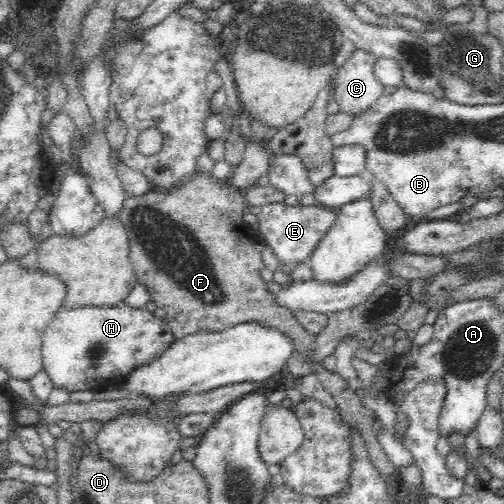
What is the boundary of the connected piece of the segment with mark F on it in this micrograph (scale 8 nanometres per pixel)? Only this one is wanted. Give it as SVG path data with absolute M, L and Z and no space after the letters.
M199 172L189 181L184 181L182 184L170 190L151 190L146 194L137 196L126 196L123 208L119 211L118 217L124 227L129 238L129 259L132 263L133 269L135 270L136 277L138 277L138 283L146 286L149 301L155 303L157 308L165 310L165 320L170 325L174 340L181 339L183 336L188 336L197 332L220 332L222 329L230 328L236 323L242 322L259 322L264 326L271 326L284 334L287 334L294 343L294 348L298 352L300 350L308 350L310 344L314 342L317 337L313 332L308 331L294 317L293 312L286 307L280 307L276 305L275 297L271 292L267 290L267 284L262 280L260 276L260 270L265 268L262 262L262 257L256 249L254 249L255 238L252 229L243 220L244 214L247 212L248 202L244 199L244 191L236 189L236 187L230 185L227 181L219 180L213 175L203 174Z

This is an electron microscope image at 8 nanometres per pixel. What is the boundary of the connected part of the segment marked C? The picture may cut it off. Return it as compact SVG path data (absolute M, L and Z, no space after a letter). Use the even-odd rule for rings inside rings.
M355 48L339 67L332 78L336 84L332 99L339 104L340 111L359 115L383 95L384 85L374 74L376 61L377 56L371 52Z

